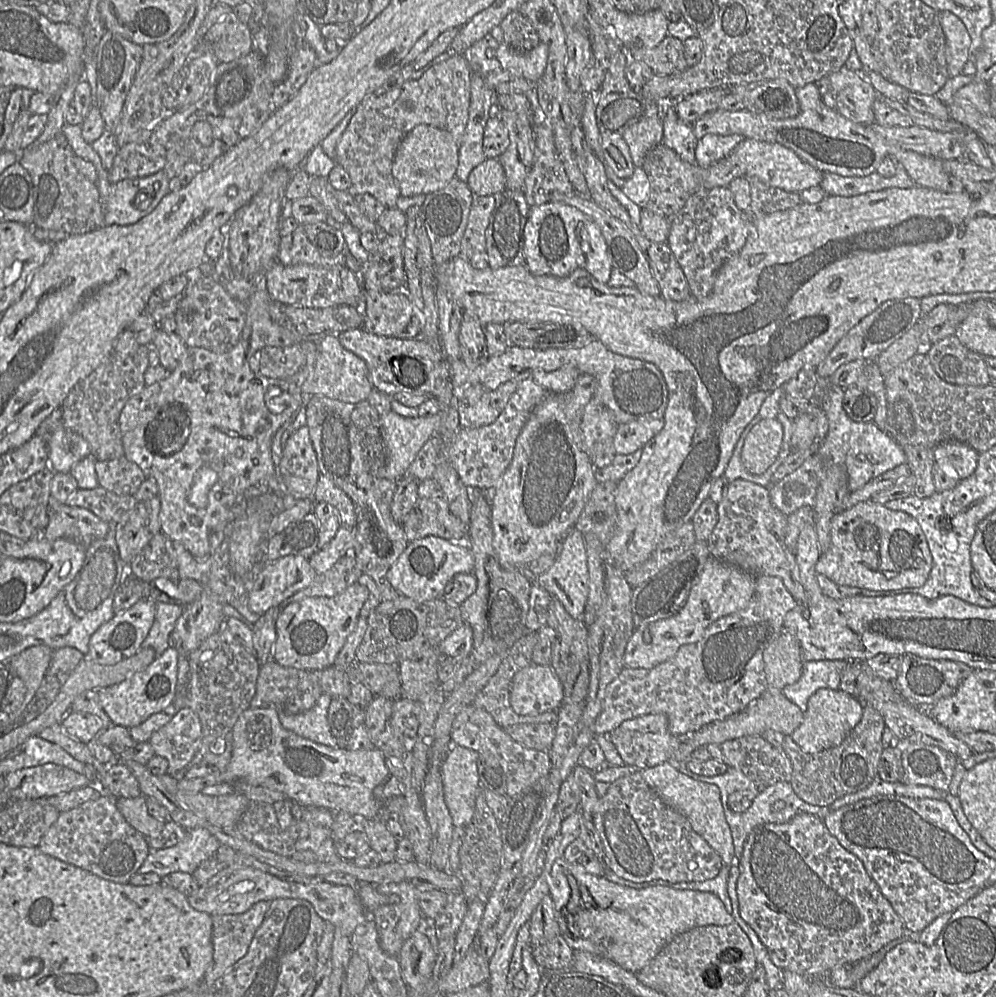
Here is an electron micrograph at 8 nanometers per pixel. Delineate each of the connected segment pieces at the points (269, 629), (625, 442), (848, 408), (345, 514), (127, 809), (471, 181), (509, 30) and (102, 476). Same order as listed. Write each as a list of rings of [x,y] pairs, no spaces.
[[[281,603],[261,615],[253,625],[253,652],[261,665],[266,664],[272,656],[272,650],[277,638],[276,620],[278,615],[289,603]]]
[[[644,418],[619,424],[614,437],[616,454],[632,454],[653,439],[664,426],[663,419]]]
[[[855,385],[844,389],[843,408],[855,422],[873,421],[878,410],[876,396]]]
[[[319,476],[312,498],[315,502],[327,502],[333,505],[339,511],[341,526],[357,527],[354,503],[330,478]]]
[[[146,797],[117,798],[117,807],[125,820],[147,838],[157,836],[167,821],[154,818],[148,813]]]
[[[498,158],[486,159],[471,171],[466,184],[475,196],[500,194],[506,190],[504,167]]]
[[[518,11],[509,13],[499,27],[503,31],[503,43],[506,43],[514,51],[527,52],[536,48],[540,43],[531,22]]]
[[[125,456],[96,460],[95,470],[99,486],[119,495],[134,495],[147,477],[136,463]]]

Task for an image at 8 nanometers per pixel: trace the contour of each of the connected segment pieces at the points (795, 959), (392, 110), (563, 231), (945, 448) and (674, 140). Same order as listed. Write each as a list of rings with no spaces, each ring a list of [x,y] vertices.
[[[801,813],[786,823],[764,824],[754,829],[745,842],[739,860],[740,873],[736,886],[740,917],[756,932],[761,942],[765,945],[775,966],[781,970],[789,970],[806,977],[817,978],[824,978],[825,974],[835,966],[855,963],[879,951],[893,940],[903,937],[905,933],[902,919],[895,912],[890,902],[883,896],[877,883],[868,874],[861,860],[846,850],[831,835],[823,819],[816,815]]]
[[[454,54],[449,58],[432,65],[419,79],[410,79],[401,86],[386,93],[375,92],[364,98],[355,108],[348,126],[343,132],[335,151],[336,165],[343,167],[351,178],[348,193],[353,196],[370,194],[388,209],[396,208],[398,198],[401,197],[399,186],[392,175],[392,166],[396,150],[402,139],[414,127],[426,124],[447,130],[455,142],[461,145],[465,133],[470,105],[470,86],[473,70],[464,55]]]
[[[548,202],[531,208],[524,227],[524,243],[525,265],[534,275],[565,277],[577,268],[584,268],[599,282],[607,283],[610,279],[613,266],[603,234],[597,223],[576,207],[561,202]]]
[[[948,441],[939,444],[933,451],[935,465],[939,466],[945,473],[956,472],[959,480],[964,480],[975,471],[979,452],[971,446],[957,442]]]
[[[673,106],[662,107],[663,139],[662,144],[674,150],[682,160],[696,164],[695,149],[698,138],[693,132],[692,124],[681,120]]]

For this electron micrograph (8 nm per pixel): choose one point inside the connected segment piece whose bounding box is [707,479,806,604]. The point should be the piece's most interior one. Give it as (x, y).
(748, 522)

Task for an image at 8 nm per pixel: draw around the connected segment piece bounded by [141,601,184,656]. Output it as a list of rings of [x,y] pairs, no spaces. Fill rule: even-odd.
[[[156,601],[155,619],[141,648],[153,648],[157,656],[169,648],[169,637],[183,609],[180,603]]]

